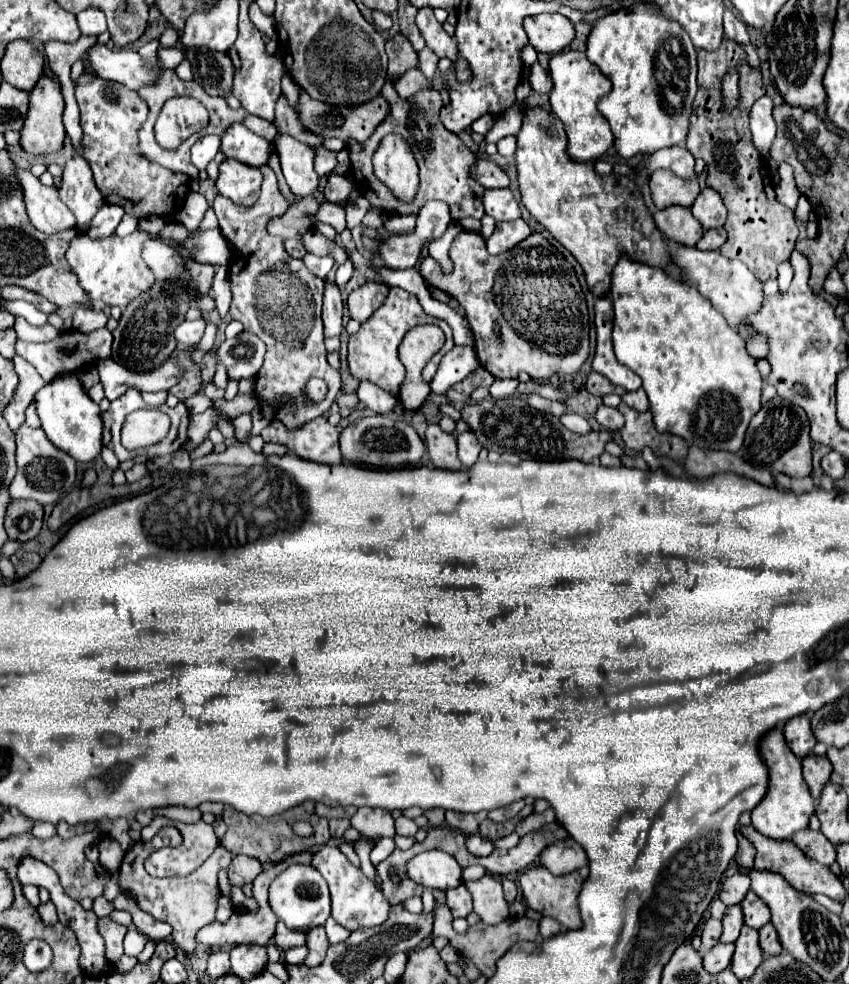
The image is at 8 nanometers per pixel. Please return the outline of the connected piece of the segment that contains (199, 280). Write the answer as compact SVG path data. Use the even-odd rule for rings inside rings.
M183 260L185 268L197 288L197 292L201 292L201 296L211 292L211 282L215 276L215 268L211 264L195 264L193 260Z

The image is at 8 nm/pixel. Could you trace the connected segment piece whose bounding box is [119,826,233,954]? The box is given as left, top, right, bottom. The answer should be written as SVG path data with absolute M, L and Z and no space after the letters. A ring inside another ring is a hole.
M167 826L163 828L153 840L149 842L137 842L123 858L123 864L119 868L119 886L121 890L129 890L129 894L137 900L137 904L141 906L141 910L149 912L155 920L163 920L167 924L171 924L173 932L171 932L171 942L177 944L179 948L183 948L187 954L191 954L195 950L195 934L199 928L203 928L205 924L211 924L215 920L215 908L217 908L217 898L221 896L219 892L219 884L217 884L217 872L221 868L227 868L231 864L231 854L217 846L215 852L189 876L179 876L179 878L151 878L145 868L143 862L145 858L163 846L175 846L175 840L181 840L179 830L175 826Z

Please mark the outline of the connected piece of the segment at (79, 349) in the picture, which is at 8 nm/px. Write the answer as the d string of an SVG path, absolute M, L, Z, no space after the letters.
M101 328L97 332L89 332L89 334L69 330L69 332L59 334L55 340L41 342L41 344L17 340L15 352L17 352L17 356L21 356L29 364L33 364L45 382L51 382L55 376L61 376L67 372L77 372L83 366L111 358L111 332L107 328Z

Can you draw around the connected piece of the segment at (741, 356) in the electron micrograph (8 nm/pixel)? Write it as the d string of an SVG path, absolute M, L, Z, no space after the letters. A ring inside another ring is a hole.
M621 256L611 282L613 308L617 314L613 328L615 356L643 380L649 396L653 422L659 432L671 432L705 450L737 452L743 446L745 430L761 408L761 374L755 358L749 356L741 334L725 324L725 316L713 308L691 284L679 282L661 268L651 268Z

